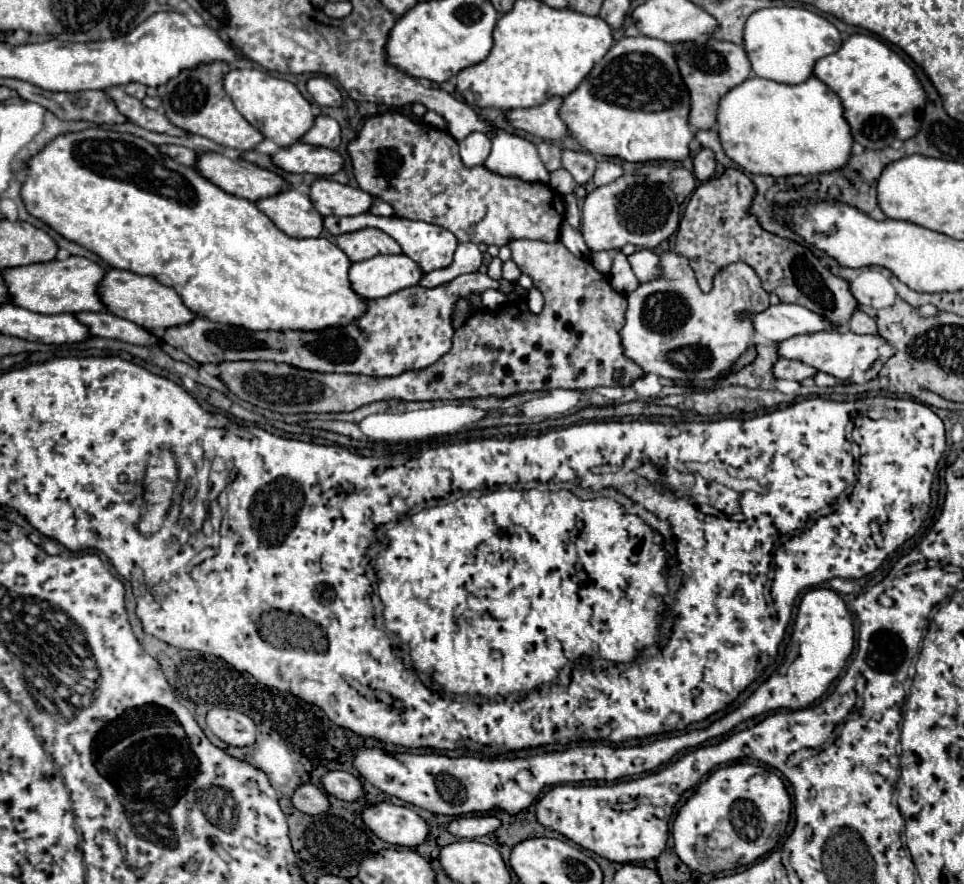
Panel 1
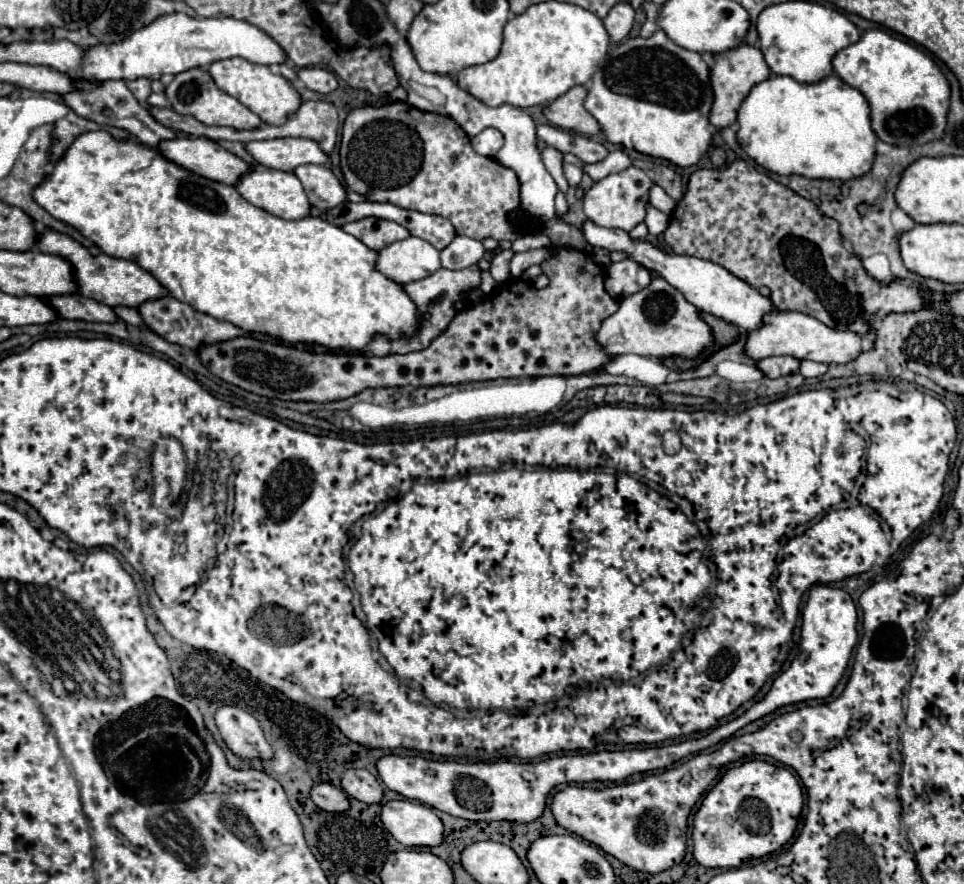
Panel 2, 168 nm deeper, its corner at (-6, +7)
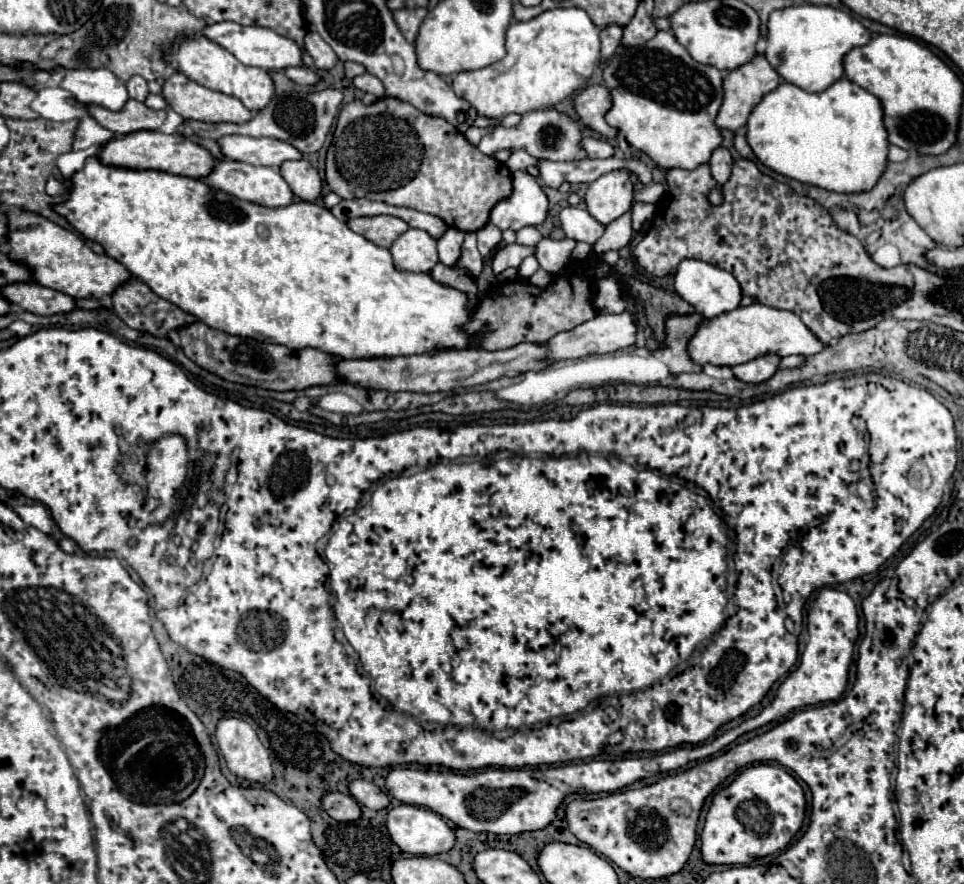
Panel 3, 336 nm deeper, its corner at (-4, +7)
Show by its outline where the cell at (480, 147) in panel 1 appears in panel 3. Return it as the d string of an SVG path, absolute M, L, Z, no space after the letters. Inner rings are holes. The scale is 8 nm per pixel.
M534 110L528 114L528 120L524 118L518 126L514 128L494 128L490 134L486 134L480 144L478 150L486 156L492 156L498 150L510 148L510 150L518 150L518 148L528 148L528 152L536 158L544 158L544 160L580 160L586 158L586 152L580 148L580 128L574 120L570 120L566 114L560 114L556 110Z

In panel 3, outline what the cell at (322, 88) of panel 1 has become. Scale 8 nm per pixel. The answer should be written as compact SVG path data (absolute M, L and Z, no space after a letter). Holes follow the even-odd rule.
M306 66L286 68L284 72L286 72L286 76L288 76L292 82L296 82L296 84L300 84L300 86L312 86L312 84L320 82L318 72L316 72L316 70L312 70L312 68L306 68Z

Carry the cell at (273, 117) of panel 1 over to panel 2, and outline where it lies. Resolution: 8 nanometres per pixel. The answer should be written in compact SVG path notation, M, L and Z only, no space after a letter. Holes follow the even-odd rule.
M230 58L230 60L212 62L208 66L208 74L212 76L212 80L216 82L216 86L222 92L234 96L238 102L242 102L246 108L250 108L254 114L258 114L260 120L266 124L284 122L284 118L288 114L292 114L292 110L296 110L296 106L300 106L300 102L302 102L298 92L292 88L292 84L284 76L272 74L268 66L252 64L244 58Z

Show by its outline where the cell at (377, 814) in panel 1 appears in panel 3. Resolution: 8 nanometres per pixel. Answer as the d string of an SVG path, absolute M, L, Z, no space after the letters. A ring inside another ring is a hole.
M400 804L396 808L390 808L386 814L386 828L390 830L394 844L400 846L402 852L408 852L414 856L436 856L436 854L448 852L454 846L454 832L448 828L442 816L422 806Z

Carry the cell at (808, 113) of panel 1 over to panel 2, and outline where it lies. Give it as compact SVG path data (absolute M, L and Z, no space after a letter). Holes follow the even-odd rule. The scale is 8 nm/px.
M772 74L768 80L756 84L738 110L738 142L744 152L762 168L780 174L800 174L806 178L824 178L824 180L852 180L870 172L878 136L872 130L870 106L864 94L848 86L836 74L826 76L816 84L800 84L790 76Z

